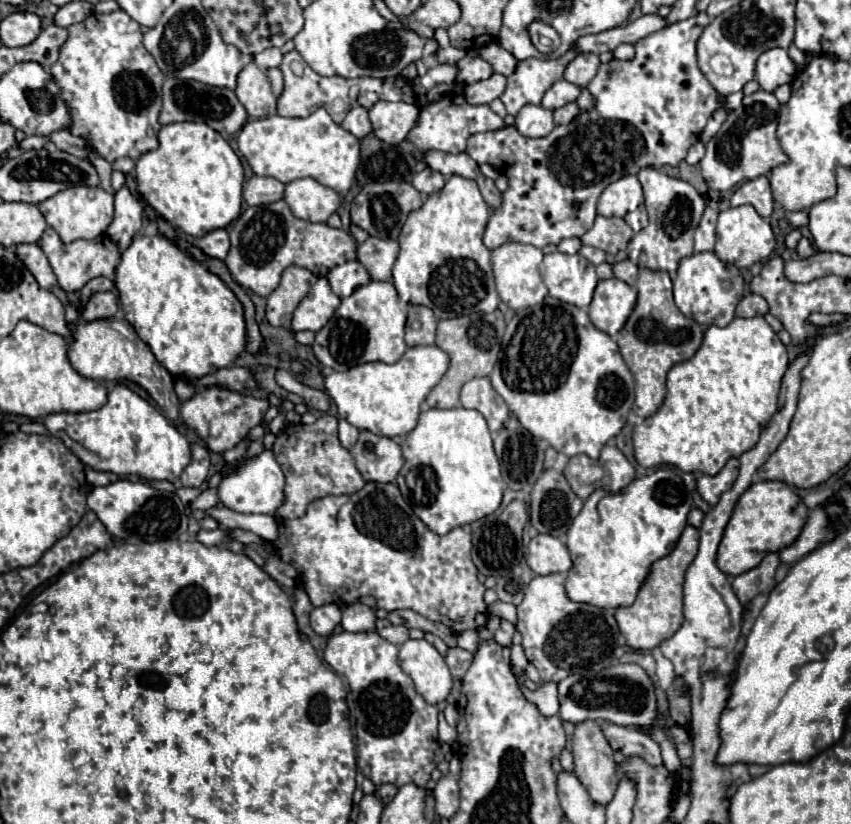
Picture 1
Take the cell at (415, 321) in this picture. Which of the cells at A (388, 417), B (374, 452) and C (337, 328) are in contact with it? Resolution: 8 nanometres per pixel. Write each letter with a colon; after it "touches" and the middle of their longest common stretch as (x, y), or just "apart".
A: touches (421, 344)
B: apart
C: touches (405, 325)

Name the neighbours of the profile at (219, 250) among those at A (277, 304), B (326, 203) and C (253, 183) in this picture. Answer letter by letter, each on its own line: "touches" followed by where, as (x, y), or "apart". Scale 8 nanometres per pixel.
A: apart
B: apart
C: apart

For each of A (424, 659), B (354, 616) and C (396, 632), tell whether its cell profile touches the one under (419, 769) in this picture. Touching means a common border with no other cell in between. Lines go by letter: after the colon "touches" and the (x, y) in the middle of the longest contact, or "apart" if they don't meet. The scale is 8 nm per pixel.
A: touches (412, 680)
B: touches (358, 631)
C: touches (387, 639)

